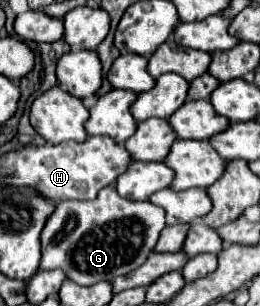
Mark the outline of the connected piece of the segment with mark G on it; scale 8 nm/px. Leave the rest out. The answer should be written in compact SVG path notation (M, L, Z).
M114 184L106 186L98 198L86 200L86 202L58 202L54 214L48 218L44 230L42 230L42 270L54 270L62 268L70 280L82 286L92 286L102 280L114 280L116 276L124 276L130 270L136 270L146 262L146 258L154 252L154 246L158 242L158 236L162 228L166 226L166 212L144 200L134 202L128 198L122 198L116 194Z

